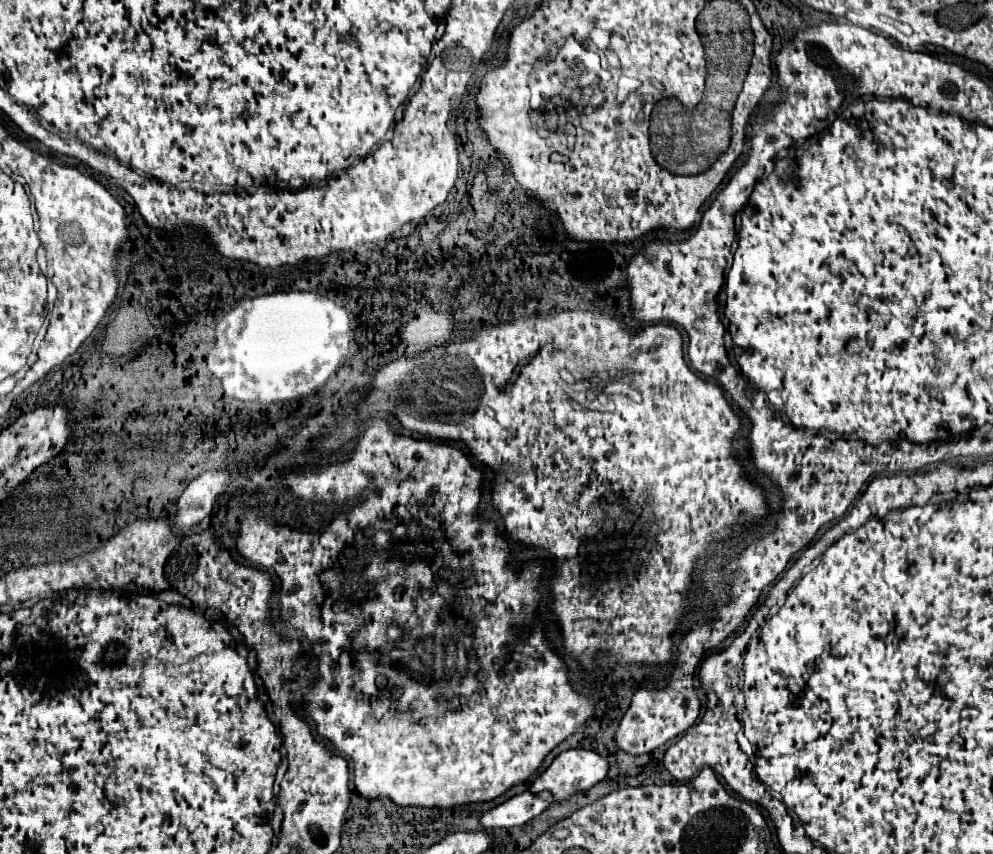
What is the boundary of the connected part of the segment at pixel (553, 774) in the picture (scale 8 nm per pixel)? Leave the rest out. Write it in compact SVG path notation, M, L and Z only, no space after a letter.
M568 749L562 751L552 765L532 783L530 791L550 791L554 801L568 799L578 791L586 791L598 781L602 781L608 773L608 761L588 749Z

